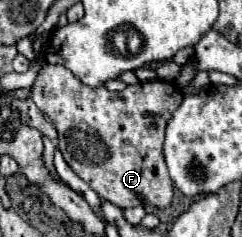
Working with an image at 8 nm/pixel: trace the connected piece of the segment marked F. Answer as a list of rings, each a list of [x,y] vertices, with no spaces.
[[[44,63],[30,89],[30,97],[52,119],[64,161],[100,199],[122,209],[136,205],[168,207],[172,203],[174,183],[164,163],[162,145],[166,125],[184,99],[178,85],[156,79],[128,85],[120,93],[106,87],[92,91],[66,67]]]

